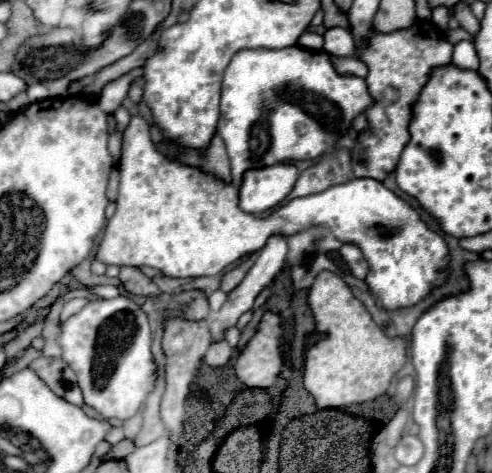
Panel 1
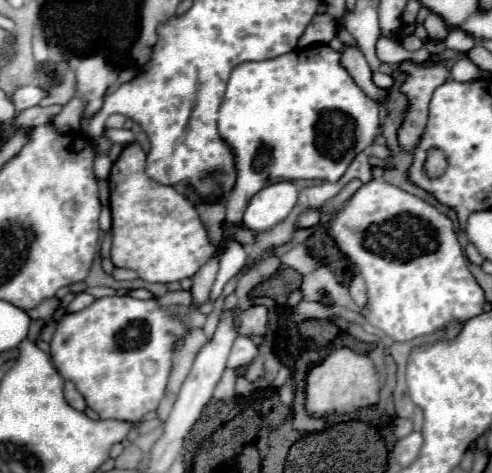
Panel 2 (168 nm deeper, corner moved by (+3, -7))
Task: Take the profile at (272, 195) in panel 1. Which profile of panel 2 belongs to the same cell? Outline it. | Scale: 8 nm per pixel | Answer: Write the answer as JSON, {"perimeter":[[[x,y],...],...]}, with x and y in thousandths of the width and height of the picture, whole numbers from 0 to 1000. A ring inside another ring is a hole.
{"perimeter":[[[565,383],[553,391],[541,391],[533,404],[524,404],[500,446],[496,446],[496,476],[520,493],[545,488],[602,433],[606,421],[606,395],[593,383]]]}

